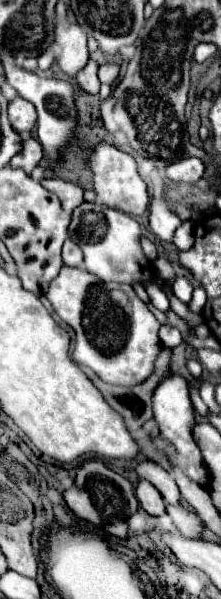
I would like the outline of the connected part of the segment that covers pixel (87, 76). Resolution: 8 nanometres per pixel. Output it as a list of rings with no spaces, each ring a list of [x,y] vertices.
[[[88,60],[88,64],[76,74],[76,80],[80,84],[80,88],[84,88],[88,94],[98,94],[100,90],[100,80],[98,80],[98,62],[96,60]]]

